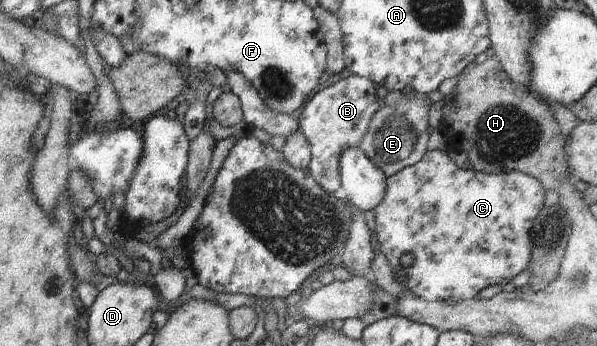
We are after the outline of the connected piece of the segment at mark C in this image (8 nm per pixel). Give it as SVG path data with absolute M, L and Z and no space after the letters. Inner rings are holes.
M439 150L428 151L424 158L417 162L417 164L406 167L394 176L387 177L385 180L385 198L379 206L375 206L375 228L374 234L381 245L381 252L387 258L389 266L391 266L394 277L406 289L425 300L443 300L448 302L462 302L463 300L470 300L487 287L499 285L504 286L518 275L521 274L529 266L531 262L531 246L533 242L529 240L529 230L533 228L533 220L535 216L544 208L546 190L541 184L529 177L527 174L521 172L508 172L502 174L485 174L477 172L474 169L461 170L455 162L449 159L446 152L439 152ZM407 252L411 252L415 256L413 262L407 266L401 266L400 259Z

